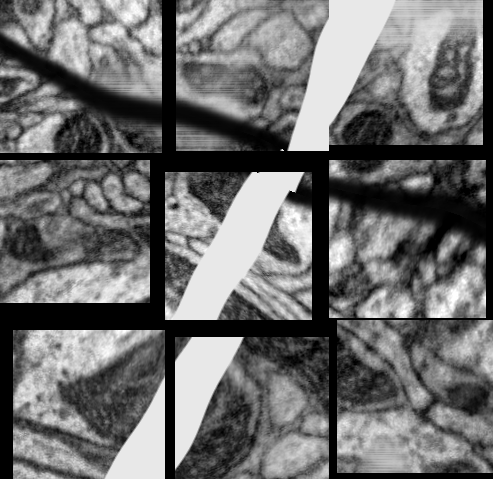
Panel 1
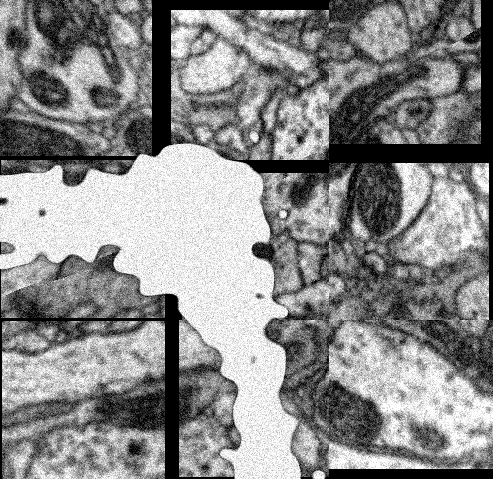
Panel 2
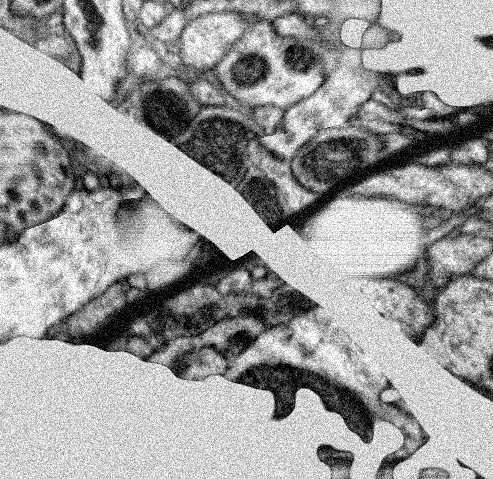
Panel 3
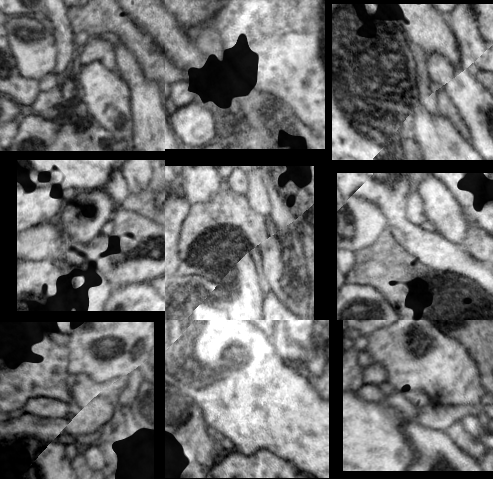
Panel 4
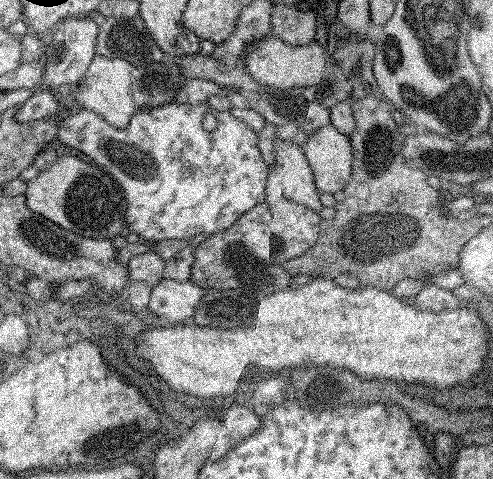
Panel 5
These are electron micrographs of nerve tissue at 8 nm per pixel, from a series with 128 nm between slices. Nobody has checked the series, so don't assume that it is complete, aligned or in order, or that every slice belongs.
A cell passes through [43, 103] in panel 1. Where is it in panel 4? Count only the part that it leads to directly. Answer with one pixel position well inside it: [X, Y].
[138, 172]

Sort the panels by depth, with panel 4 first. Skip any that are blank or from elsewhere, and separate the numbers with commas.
4, 3, 1, 2, 5

